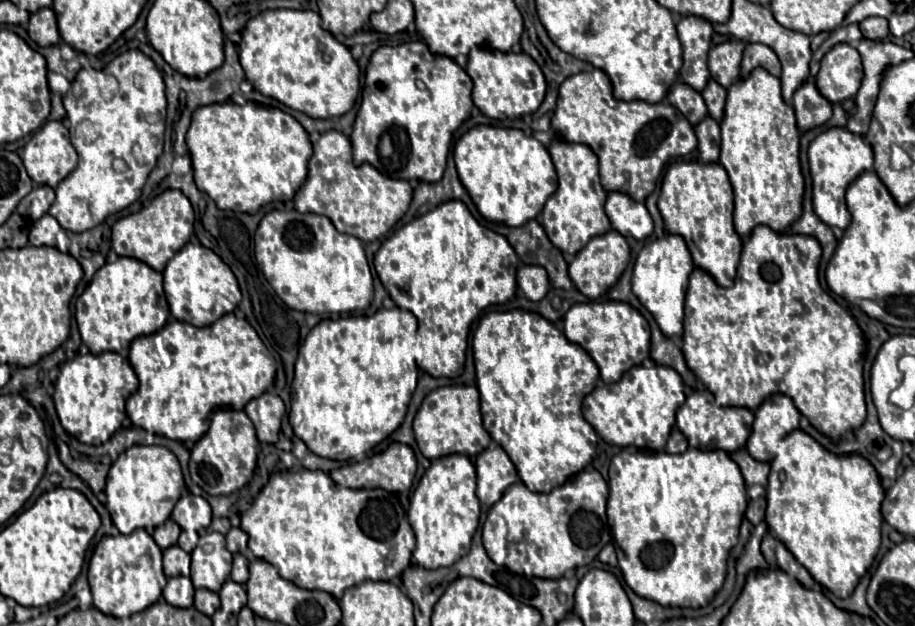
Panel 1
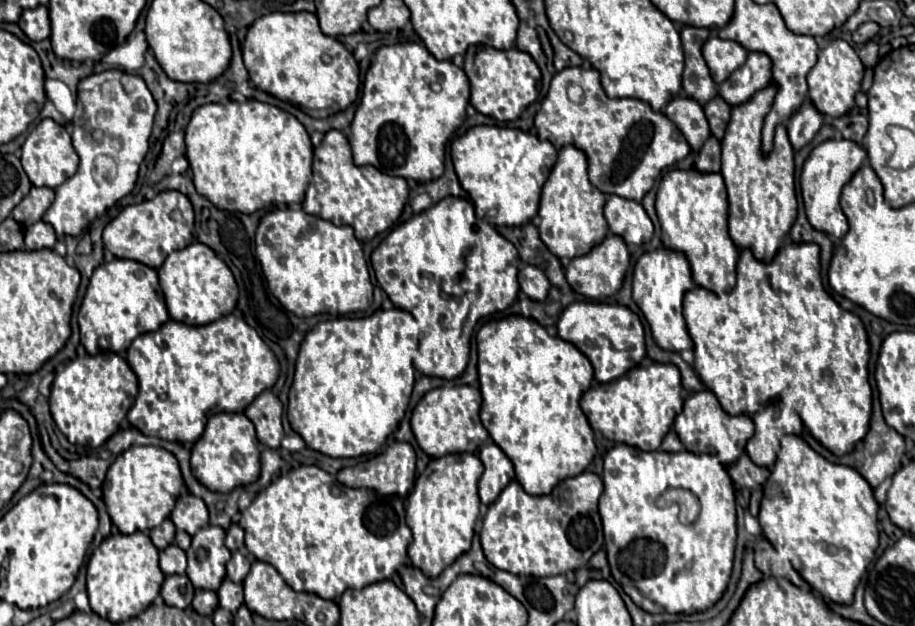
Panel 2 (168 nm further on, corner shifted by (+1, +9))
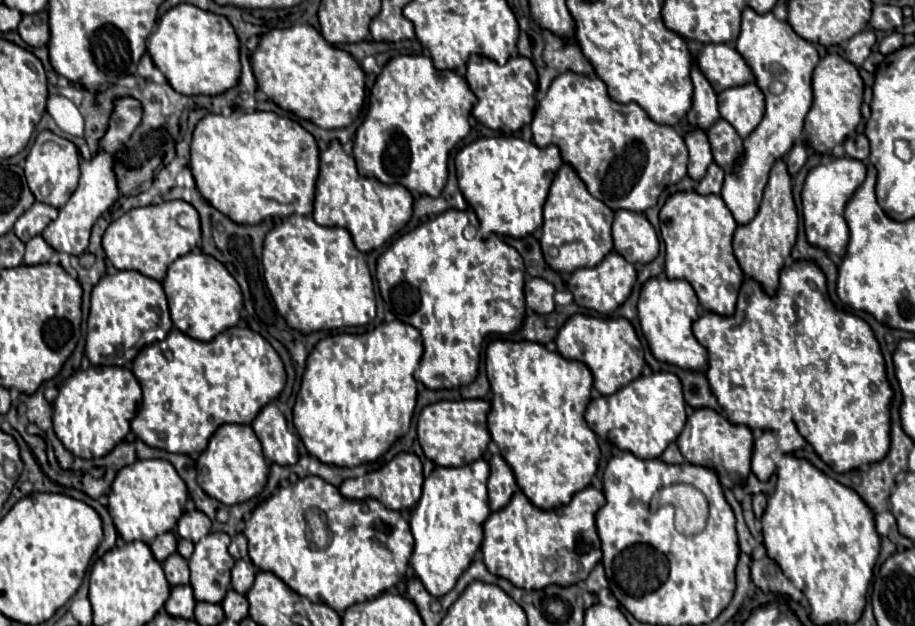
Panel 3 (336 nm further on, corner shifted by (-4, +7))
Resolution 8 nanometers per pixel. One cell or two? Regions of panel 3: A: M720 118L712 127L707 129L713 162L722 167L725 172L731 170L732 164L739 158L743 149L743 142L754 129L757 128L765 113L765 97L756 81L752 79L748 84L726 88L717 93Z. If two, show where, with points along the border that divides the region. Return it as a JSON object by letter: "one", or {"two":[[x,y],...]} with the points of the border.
{"A":{"two":[[720,117],[723,117],[743,139]]}}

